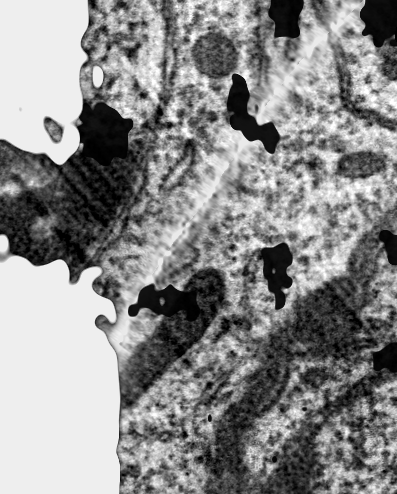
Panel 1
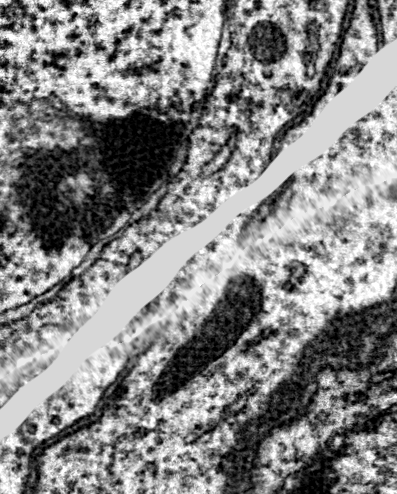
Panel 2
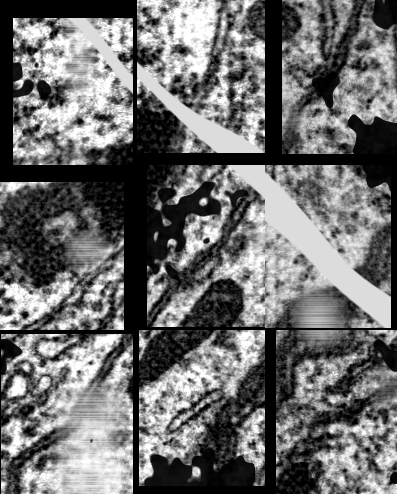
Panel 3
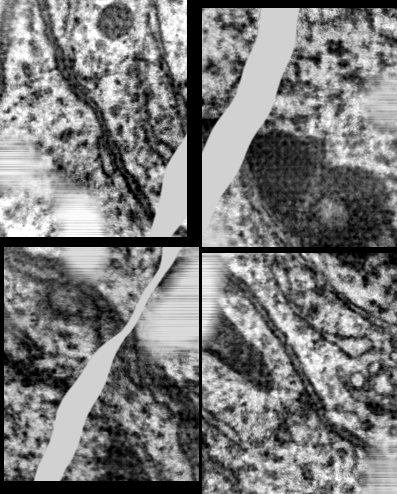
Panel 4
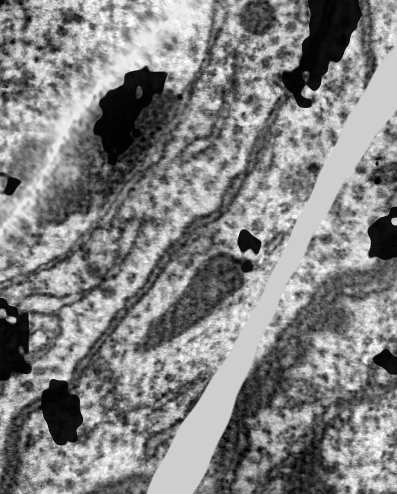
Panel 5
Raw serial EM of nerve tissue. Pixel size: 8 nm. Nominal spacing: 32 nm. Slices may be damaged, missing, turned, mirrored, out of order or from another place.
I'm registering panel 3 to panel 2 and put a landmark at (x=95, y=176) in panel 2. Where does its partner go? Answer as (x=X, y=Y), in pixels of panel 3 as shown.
(x=79, y=212)

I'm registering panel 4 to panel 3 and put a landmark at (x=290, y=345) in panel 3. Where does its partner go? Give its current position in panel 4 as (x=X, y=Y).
(x=101, y=316)

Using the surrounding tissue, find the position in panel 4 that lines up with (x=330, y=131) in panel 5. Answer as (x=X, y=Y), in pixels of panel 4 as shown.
(x=45, y=133)

